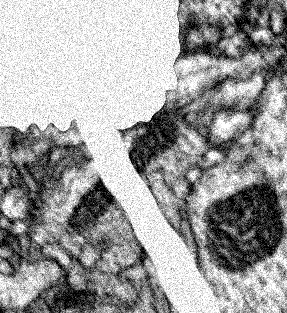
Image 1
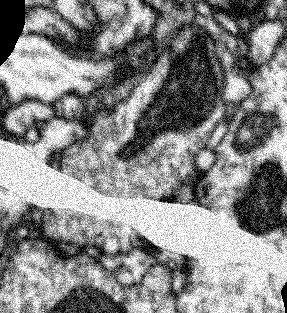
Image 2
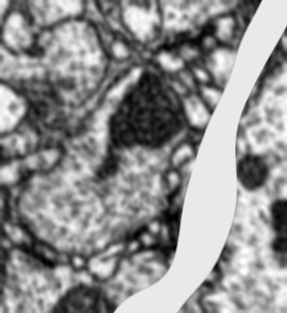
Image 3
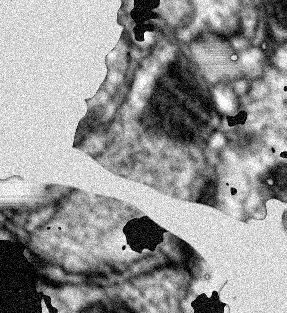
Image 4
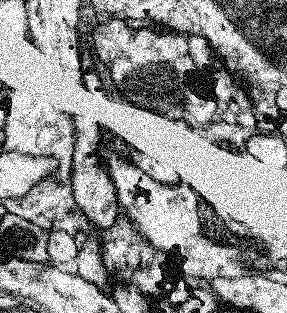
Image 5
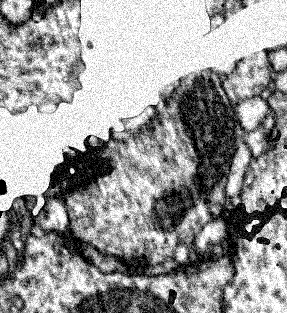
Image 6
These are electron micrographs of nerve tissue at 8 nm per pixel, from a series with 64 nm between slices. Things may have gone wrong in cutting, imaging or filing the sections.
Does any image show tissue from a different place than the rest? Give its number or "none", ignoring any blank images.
5

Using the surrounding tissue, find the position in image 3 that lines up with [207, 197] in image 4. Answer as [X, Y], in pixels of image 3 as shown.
[175, 208]

